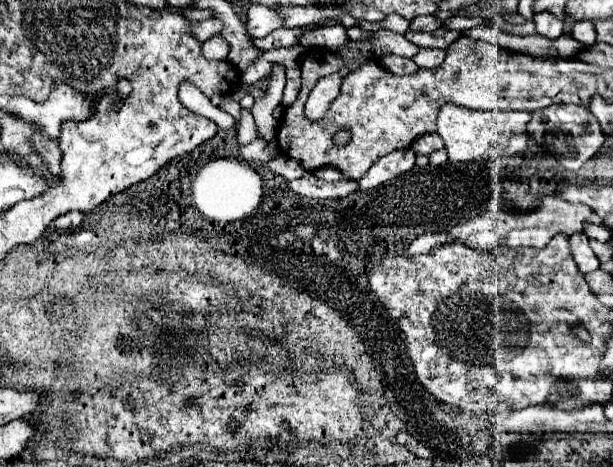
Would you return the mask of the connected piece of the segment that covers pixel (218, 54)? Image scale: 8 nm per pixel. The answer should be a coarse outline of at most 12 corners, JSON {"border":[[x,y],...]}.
{"border":[[223,36],[203,42],[203,54],[213,60],[227,60],[229,42]]}

